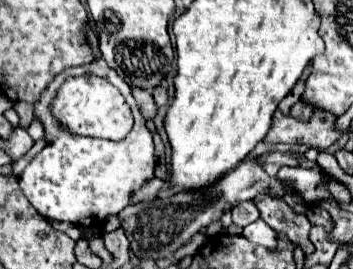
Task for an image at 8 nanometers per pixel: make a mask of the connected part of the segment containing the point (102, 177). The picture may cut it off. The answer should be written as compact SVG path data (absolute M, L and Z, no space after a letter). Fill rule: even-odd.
M103 58L91 64L67 68L65 72L57 74L55 80L49 82L45 92L41 92L41 100L35 102L33 116L43 124L47 146L27 164L27 168L19 176L19 184L27 200L35 206L35 210L41 216L69 222L75 226L85 226L85 228L99 226L101 222L105 222L105 218L119 214L129 204L133 190L137 190L141 184L153 178L155 148L153 148L151 132L147 130L145 118L141 116L137 102L131 96L129 84L125 84L125 80L117 76L117 72L113 72L113 68L109 68L109 64ZM89 72L119 86L125 102L131 106L135 124L123 140L113 142L113 140L101 140L101 138L89 138L89 136L71 136L67 132L61 132L61 128L55 126L53 116L49 114L49 100L53 98L53 82L61 82L69 76L81 76Z

